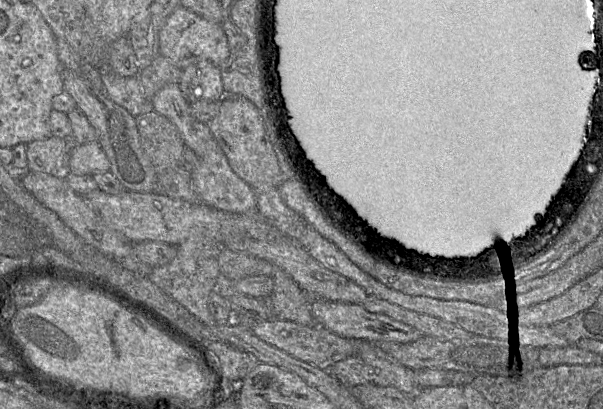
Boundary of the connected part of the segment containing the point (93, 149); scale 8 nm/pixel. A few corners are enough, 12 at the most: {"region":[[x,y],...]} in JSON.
{"region":[[98,141],[71,150],[68,171],[92,176],[110,171]]}

